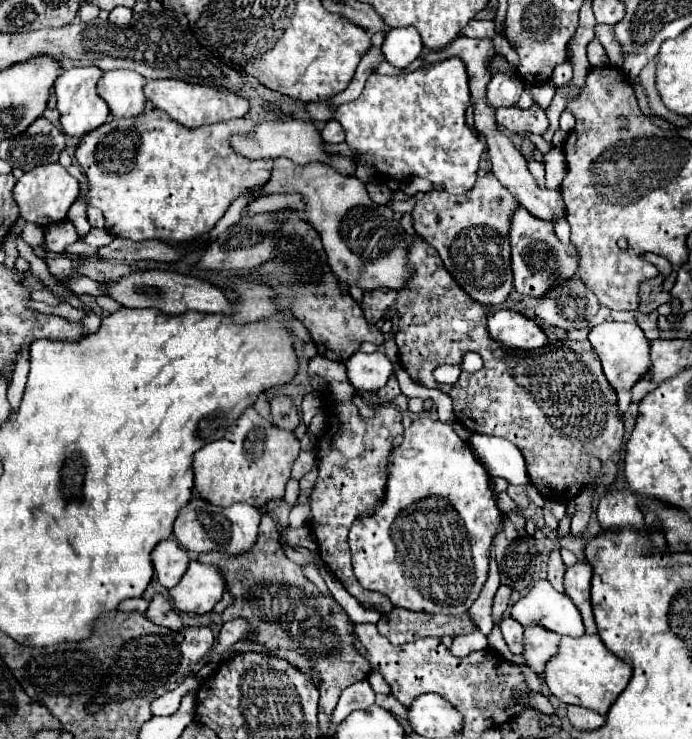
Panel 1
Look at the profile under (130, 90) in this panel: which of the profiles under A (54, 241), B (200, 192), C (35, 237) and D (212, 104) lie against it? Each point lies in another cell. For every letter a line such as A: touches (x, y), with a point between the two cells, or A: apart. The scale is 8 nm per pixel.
A: apart
B: touches (127, 117)
C: apart
D: touches (143, 91)

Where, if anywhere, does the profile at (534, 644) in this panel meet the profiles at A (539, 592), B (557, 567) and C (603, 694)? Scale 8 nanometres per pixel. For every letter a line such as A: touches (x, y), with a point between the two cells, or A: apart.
A: touches (543, 627)
B: apart
C: touches (553, 655)

